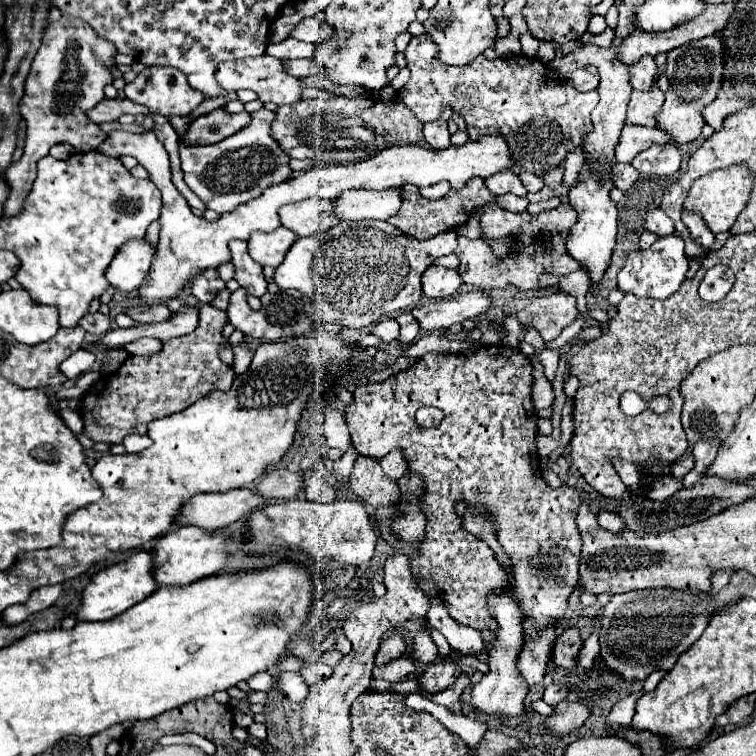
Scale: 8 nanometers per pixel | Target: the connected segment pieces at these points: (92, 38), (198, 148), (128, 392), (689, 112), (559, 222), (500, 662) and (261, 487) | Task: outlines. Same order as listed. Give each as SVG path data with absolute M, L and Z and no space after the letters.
M62 15L58 21L48 25L42 37L42 45L32 61L24 97L20 101L20 113L28 123L28 135L22 159L12 163L4 173L10 185L10 197L4 203L4 217L16 215L22 209L22 203L38 175L36 163L48 155L52 145L66 141L78 153L88 153L106 141L108 135L88 119L86 111L90 111L105 98L104 87L114 81L114 55L116 47L96 35L92 27L78 17Z
M260 109L252 113L252 123L240 133L216 143L216 145L188 145L180 143L180 161L186 185L204 201L206 209L226 213L242 205L244 201L256 199L266 187L286 181L292 171L288 155L272 141L270 121L276 117L274 111Z
M202 305L196 331L164 341L162 351L152 357L128 357L116 373L100 377L82 399L80 415L86 425L84 435L108 445L122 443L130 433L144 435L148 423L154 419L184 411L212 391L228 391L234 381L234 371L221 361L218 352L222 345L230 345L229 339L222 335L226 323L226 311Z
M704 37L700 41L690 41L688 45L676 47L668 53L666 75L670 79L670 87L666 91L662 109L654 115L656 127L660 131L666 131L668 143L686 145L700 137L700 129L704 125L702 109L720 91L720 77L722 77L722 65L724 65L720 53L722 53L720 37Z
M492 203L484 207L484 213L480 215L482 231L490 239L504 239L512 237L516 241L514 255L508 255L506 259L496 259L490 251L490 245L484 239L466 239L458 237L456 255L460 257L458 273L466 285L474 285L478 289L506 289L516 287L518 291L538 289L538 277L542 271L550 271L554 275L568 275L580 265L572 261L572 257L564 257L564 237L568 235L568 229L576 223L576 211L570 205L558 205L552 211L544 211L540 215L530 213L510 213L504 211L500 205Z
M510 591L502 593L488 593L488 613L498 623L498 631L492 635L490 643L486 645L488 667L490 673L482 677L472 691L472 705L486 717L486 719L500 719L500 717L516 717L524 711L524 697L528 693L528 683L524 681L522 673L516 667L518 655L524 645L524 617L526 613L520 609L518 601L512 597Z
M274 469L266 477L262 477L258 485L254 485L254 491L268 501L278 501L278 499L294 499L296 493L302 489L302 485L304 485L302 473Z

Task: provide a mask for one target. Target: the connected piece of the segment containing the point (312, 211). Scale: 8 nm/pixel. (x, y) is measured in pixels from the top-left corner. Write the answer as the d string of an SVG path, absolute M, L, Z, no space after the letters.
M306 199L296 205L284 205L280 209L280 223L282 227L294 231L298 237L308 237L330 229L340 221L332 217L330 199Z

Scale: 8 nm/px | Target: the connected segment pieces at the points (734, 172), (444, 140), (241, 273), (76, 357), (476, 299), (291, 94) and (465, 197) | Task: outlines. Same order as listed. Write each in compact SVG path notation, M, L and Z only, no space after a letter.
M730 165L724 169L716 169L694 181L694 185L690 187L690 193L682 205L682 211L698 213L712 233L730 231L732 223L736 221L736 217L742 213L742 209L748 203L752 187L754 187L754 175L748 173L748 169L744 165Z
M442 117L424 123L424 139L434 147L434 149L446 149L450 145L450 133L448 133L448 125Z
M232 241L230 245L232 259L230 263L234 265L234 279L240 283L242 289L246 289L254 297L262 297L268 289L268 283L264 279L262 267L248 255L246 241Z
M78 349L76 353L72 353L72 355L60 365L60 369L62 369L62 373L64 373L68 379L78 379L82 373L90 371L94 359L96 359L96 355L94 355L92 351L88 351L88 349Z
M464 291L454 297L442 301L428 301L426 305L418 305L412 309L420 329L448 329L450 325L462 323L464 319L474 319L490 309L490 293L488 291Z
M260 55L260 57L244 57L244 59L232 59L232 61L222 61L216 69L216 81L218 85L230 93L230 91L240 91L240 89L252 89L258 93L260 101L270 101L270 103L280 103L280 105L290 105L300 101L300 91L304 89L302 81L288 75L282 67L282 61L270 55Z
M473 177L466 183L466 187L458 189L458 191L448 191L438 201L430 201L416 193L414 195L402 193L402 199L404 201L402 201L400 211L392 219L388 219L388 223L418 241L424 241L424 239L432 239L434 235L438 235L442 231L458 229L462 223L466 223L472 217L472 213L476 213L478 207L490 203L494 199L494 195L488 191L488 187L484 185L484 181L480 177Z

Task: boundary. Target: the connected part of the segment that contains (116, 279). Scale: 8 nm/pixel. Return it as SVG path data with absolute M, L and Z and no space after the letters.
M146 239L132 241L132 245L124 245L120 253L112 259L112 263L106 269L106 281L110 287L130 293L136 291L150 271L150 263L156 255L156 249L148 245Z

